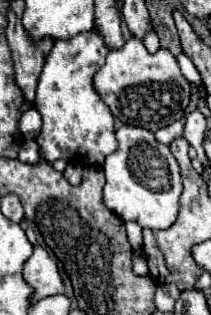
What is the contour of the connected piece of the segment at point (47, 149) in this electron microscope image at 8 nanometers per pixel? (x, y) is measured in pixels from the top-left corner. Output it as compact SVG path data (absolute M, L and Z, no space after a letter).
M99 29L79 33L73 39L55 39L39 75L35 95L35 107L43 117L37 143L41 145L41 155L45 161L53 163L57 159L65 159L65 133L71 133L67 159L75 165L101 167L105 155L117 149L117 139L113 135L115 119L93 87L93 77L99 67L105 65L107 53L109 47L105 45Z

